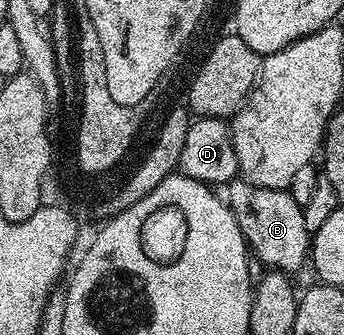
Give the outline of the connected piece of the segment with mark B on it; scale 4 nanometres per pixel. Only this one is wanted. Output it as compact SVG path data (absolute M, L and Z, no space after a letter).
M238 177L227 185L227 191L229 208L233 211L235 221L239 221L239 229L256 262L258 259L259 262L266 263L266 268L286 273L294 273L293 271L299 270L304 263L306 266L311 233L307 225L303 225L302 207L291 198L288 190L263 189Z

